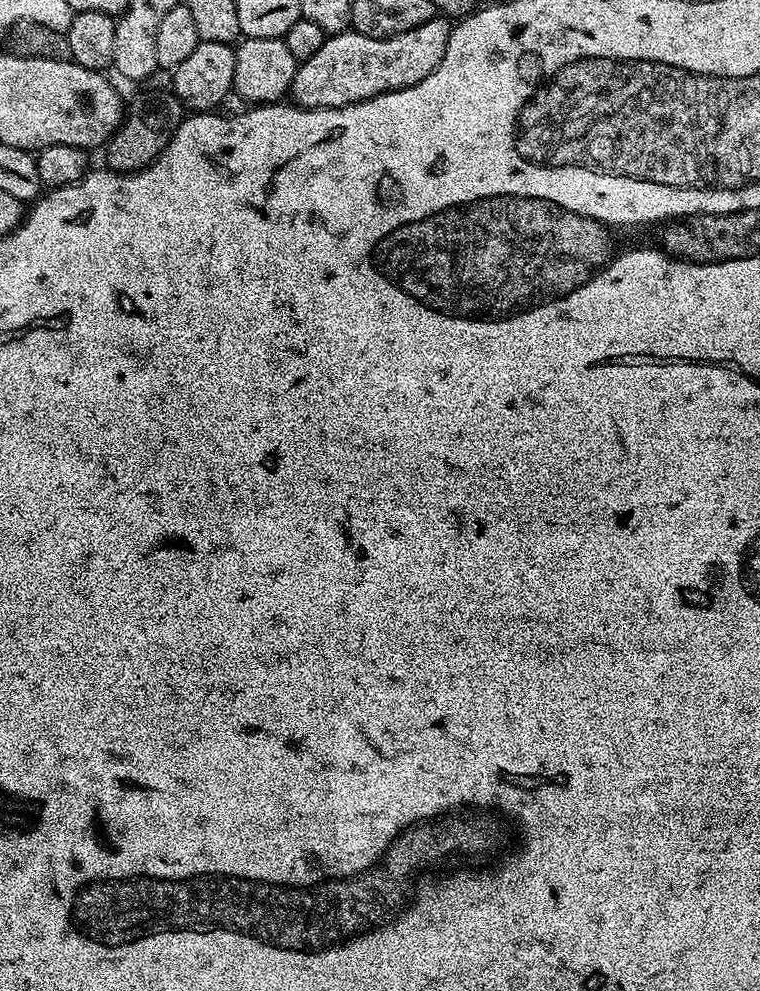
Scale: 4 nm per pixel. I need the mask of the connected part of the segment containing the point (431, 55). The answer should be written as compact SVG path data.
M433 18L409 32L387 36L381 40L355 30L329 35L322 42L322 46L318 46L317 52L310 54L310 58L306 58L297 67L290 93L291 99L302 108L345 108L347 104L357 104L381 96L384 92L397 92L414 86L431 74L438 62L442 62L452 30L453 25L447 19Z

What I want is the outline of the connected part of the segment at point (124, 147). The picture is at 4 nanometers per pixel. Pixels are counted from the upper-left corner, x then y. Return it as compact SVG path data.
M144 90L141 93L141 96L127 101L124 122L106 145L106 164L113 172L139 172L154 163L162 150L166 150L166 146L172 141L172 133L185 118L186 109L175 92Z

